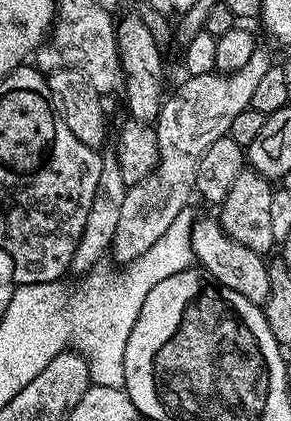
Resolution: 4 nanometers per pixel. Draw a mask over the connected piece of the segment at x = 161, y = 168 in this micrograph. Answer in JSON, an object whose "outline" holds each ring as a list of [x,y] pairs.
{"outline":[[[255,49],[252,56],[248,56],[248,64],[242,68],[236,68],[230,74],[215,72],[204,76],[190,76],[186,83],[167,97],[162,104],[162,111],[156,123],[156,141],[158,143],[158,168],[154,175],[151,175],[145,182],[138,182],[129,187],[124,196],[124,208],[120,208],[120,224],[116,224],[116,236],[113,247],[122,254],[137,256],[143,254],[166,232],[176,216],[182,210],[191,205],[190,194],[195,193],[196,167],[200,164],[200,156],[208,152],[208,144],[216,144],[216,140],[227,137],[232,128],[232,120],[240,116],[240,112],[250,109],[252,91],[258,87],[260,79],[268,73],[272,65],[272,58],[266,50]]]}

